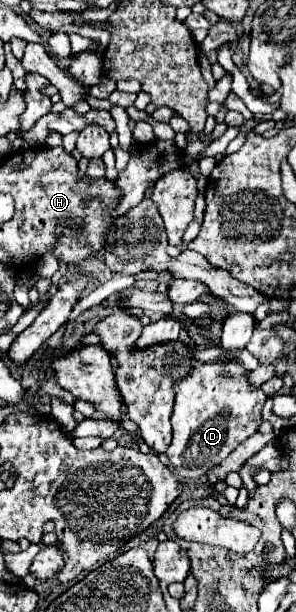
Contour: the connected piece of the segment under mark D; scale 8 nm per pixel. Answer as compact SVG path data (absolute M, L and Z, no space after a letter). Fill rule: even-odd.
M206 362L196 366L188 378L176 384L176 404L172 412L172 444L166 450L168 462L180 480L204 476L208 468L220 464L240 442L244 442L262 422L260 410L266 394L248 384L246 370L240 362L220 366Z

